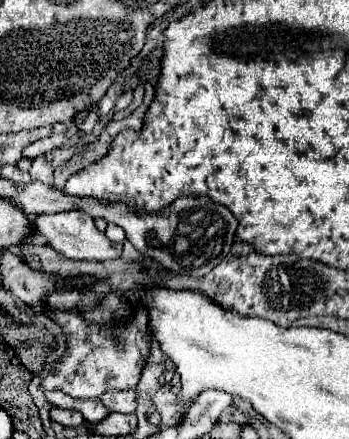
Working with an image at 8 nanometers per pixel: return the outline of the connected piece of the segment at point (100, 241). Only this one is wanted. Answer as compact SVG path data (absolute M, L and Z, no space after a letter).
M70 210L70 212L60 212L60 214L42 214L36 216L36 234L48 238L48 244L64 254L66 258L74 260L114 260L122 256L122 244L110 242L104 232L100 232L94 226L94 218L88 216L86 212L80 210Z

